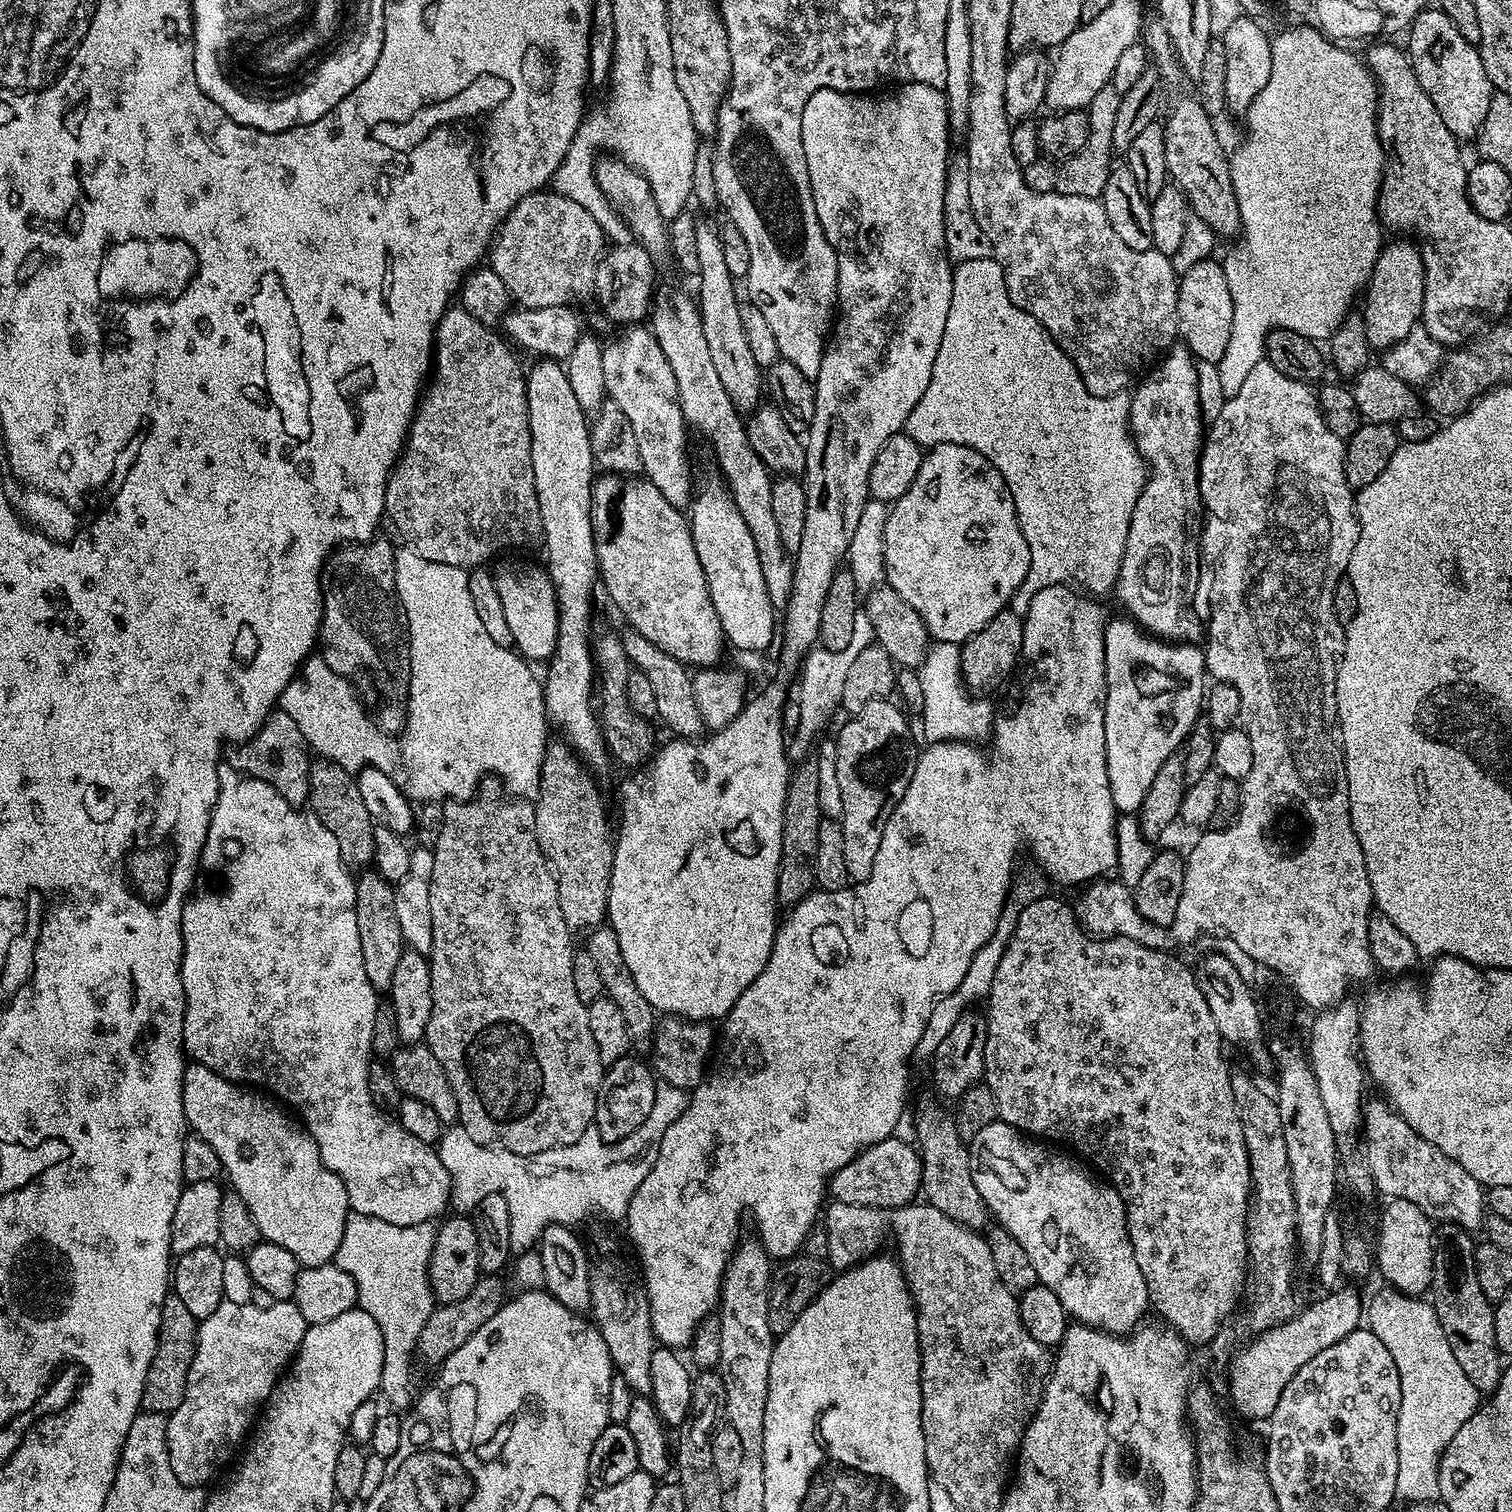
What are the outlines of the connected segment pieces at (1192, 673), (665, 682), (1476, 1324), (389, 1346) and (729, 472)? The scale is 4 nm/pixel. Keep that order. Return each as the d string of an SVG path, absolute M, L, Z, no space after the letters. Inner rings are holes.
M1121 616L1114 621L1110 620L1105 625L1104 630L1104 676L1107 678L1107 700L1104 703L1104 733L1106 734L1106 752L1107 752L1107 777L1110 779L1110 792L1114 800L1115 808L1123 815L1133 815L1140 809L1142 802L1145 801L1146 794L1149 793L1150 785L1154 782L1154 775L1166 758L1175 755L1181 746L1187 741L1189 733L1193 726L1199 721L1204 701L1206 698L1206 669L1204 667L1204 654L1201 647L1194 647L1190 642L1169 642L1159 637L1154 637L1144 633L1138 623L1126 616Z
M628 630L623 633L624 649L628 655L629 665L635 671L646 674L654 686L654 696L658 698L658 717L664 720L666 727L680 738L696 738L705 731L704 719L696 705L694 686L689 669L675 660L666 650L658 650L650 638L642 638L642 634Z
M1441 1223L1435 1229L1436 1249L1434 1250L1434 1266L1430 1303L1436 1309L1436 1316L1448 1339L1450 1350L1454 1350L1454 1358L1458 1358L1458 1366L1470 1382L1482 1394L1495 1393L1504 1373L1505 1361L1495 1338L1495 1312L1493 1301L1486 1298L1482 1285L1478 1282L1478 1270L1474 1266L1474 1254L1477 1241L1472 1240L1473 1233L1457 1224Z
M349 1211L346 1226L342 1230L342 1242L336 1251L336 1263L356 1283L356 1303L374 1322L378 1322L378 1330L382 1330L384 1343L384 1361L382 1362L382 1378L378 1389L379 1395L389 1400L396 1410L411 1409L414 1404L412 1392L412 1356L417 1355L416 1343L422 1334L422 1326L426 1326L426 1318L430 1318L434 1307L434 1297L428 1267L430 1254L436 1241L435 1223L415 1224L414 1226L394 1226L390 1222L382 1222L378 1218L370 1218L366 1214Z
M672 288L655 297L650 312L650 331L652 337L662 346L670 370L674 370L674 382L678 382L678 398L682 414L689 429L700 431L700 436L712 447L712 456L720 467L722 483L732 496L738 514L742 514L750 534L754 536L754 546L758 549L758 562L762 562L762 578L766 578L766 594L770 594L773 608L784 610L792 594L792 565L790 553L782 546L782 538L774 519L774 477L768 467L754 454L745 417L740 409L730 402L726 386L718 378L714 358L706 346L706 333L702 331L702 318L695 299L684 292ZM652 322L652 324L651 324ZM724 475L724 476L723 476Z

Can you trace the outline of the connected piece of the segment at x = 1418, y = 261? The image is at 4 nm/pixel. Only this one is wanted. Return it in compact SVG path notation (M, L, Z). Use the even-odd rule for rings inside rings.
M1396 238L1393 244L1385 243L1376 259L1372 279L1366 285L1368 302L1362 311L1366 338L1374 350L1393 348L1410 330L1421 323L1424 315L1424 254L1408 238Z

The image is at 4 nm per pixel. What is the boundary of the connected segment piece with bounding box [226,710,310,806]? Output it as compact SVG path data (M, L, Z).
M273 710L264 719L264 725L249 740L243 741L232 753L226 756L227 763L237 772L253 776L256 780L266 782L286 798L286 802L304 806L310 800L310 757L308 743L302 738L302 730L298 730L294 718L283 710Z

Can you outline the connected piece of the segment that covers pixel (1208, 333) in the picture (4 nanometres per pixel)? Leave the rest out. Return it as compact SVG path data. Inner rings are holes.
M1209 258L1198 262L1198 266L1190 266L1190 270L1186 270L1179 277L1178 318L1178 336L1183 347L1187 348L1197 361L1219 365L1220 359L1226 354L1226 346L1230 346L1230 326L1234 326L1234 302L1230 298L1230 286L1226 286L1224 265L1219 259Z

